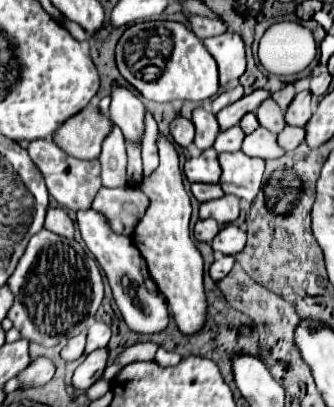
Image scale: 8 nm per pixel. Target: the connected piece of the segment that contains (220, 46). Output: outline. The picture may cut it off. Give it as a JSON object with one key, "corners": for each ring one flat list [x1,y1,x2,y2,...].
{"corners":[[226,30,224,34,204,38,202,42,218,64,222,86,228,80,238,80,244,74,246,54,244,54,244,40,242,40,240,34,236,34,232,30]]}

